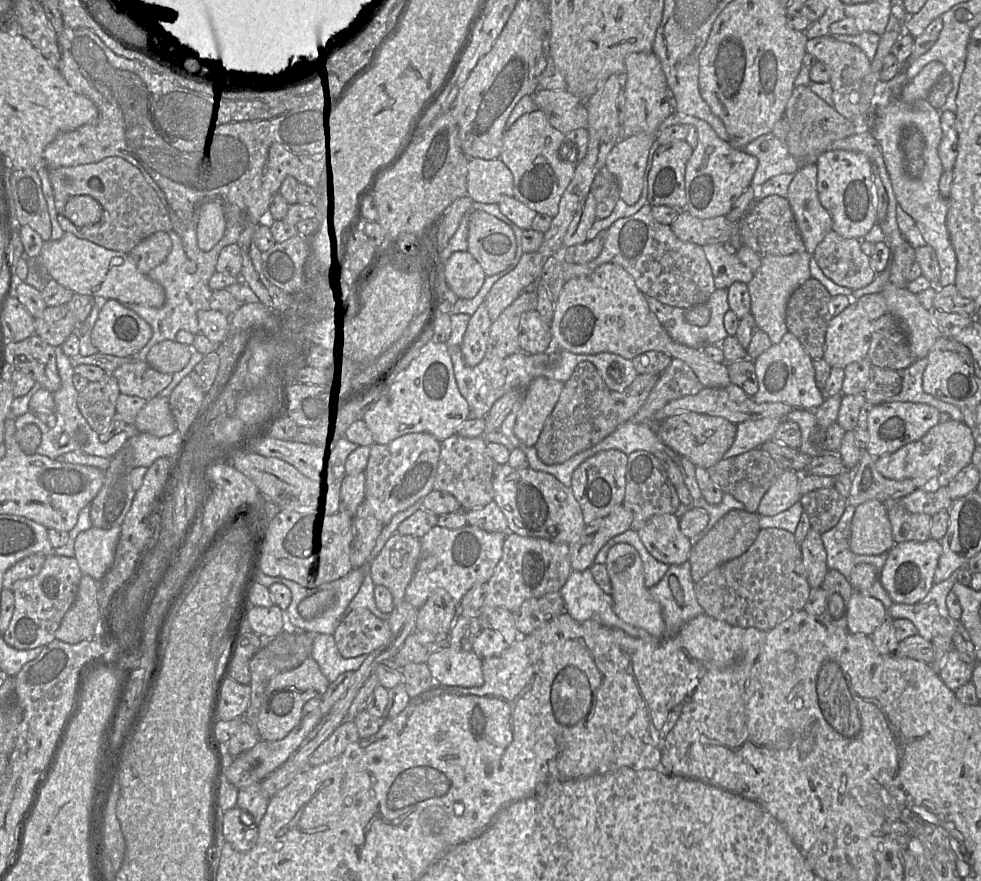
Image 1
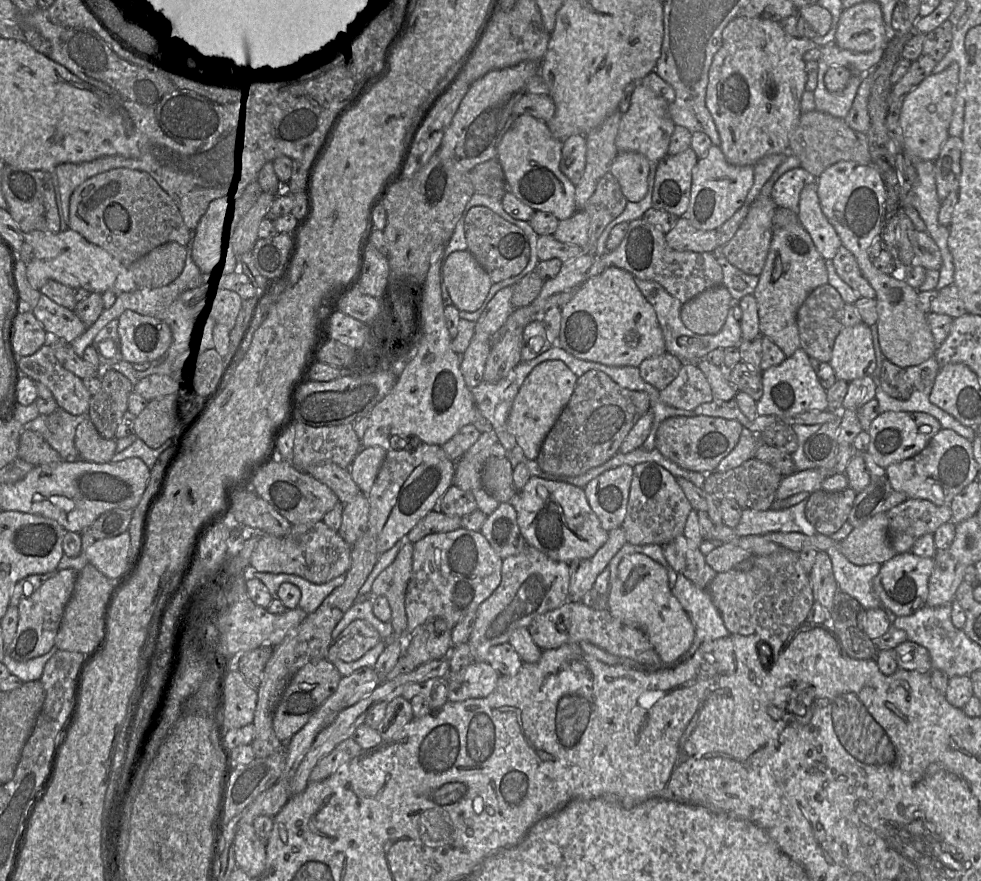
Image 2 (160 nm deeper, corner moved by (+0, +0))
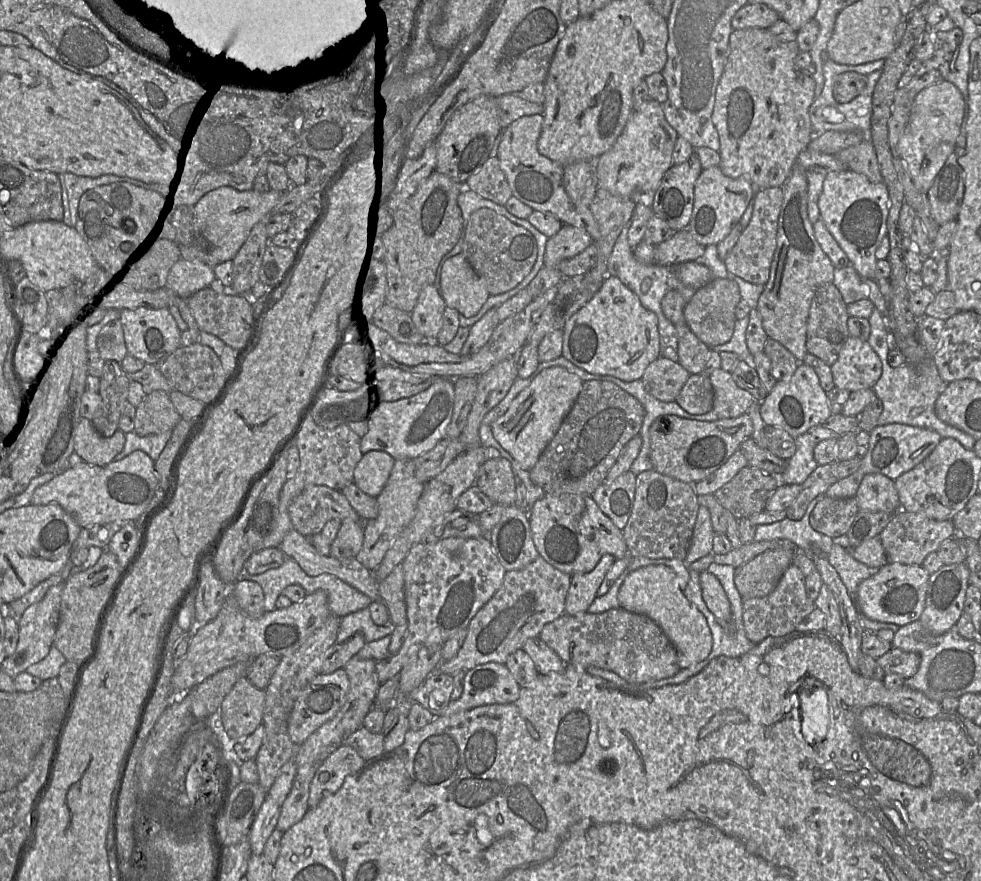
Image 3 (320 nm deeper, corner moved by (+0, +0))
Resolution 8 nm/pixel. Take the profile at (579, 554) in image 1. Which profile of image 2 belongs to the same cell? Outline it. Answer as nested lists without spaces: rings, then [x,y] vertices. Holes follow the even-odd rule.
[[[621,527],[608,532],[606,543],[588,559],[576,559],[569,563],[569,600],[584,602],[593,589],[597,576],[608,566],[610,560],[627,542]]]

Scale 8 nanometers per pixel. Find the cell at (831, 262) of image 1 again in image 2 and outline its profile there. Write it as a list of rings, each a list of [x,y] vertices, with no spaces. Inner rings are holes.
[[[841,246],[833,258],[833,265],[839,277],[862,297],[875,298],[876,292],[864,278],[854,255]]]

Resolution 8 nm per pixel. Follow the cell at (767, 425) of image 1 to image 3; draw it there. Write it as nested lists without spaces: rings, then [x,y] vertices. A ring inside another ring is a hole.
[[[740,449],[736,450],[732,456],[711,473],[705,479],[693,484],[695,493],[699,495],[713,495],[719,488],[728,483],[748,462]]]

